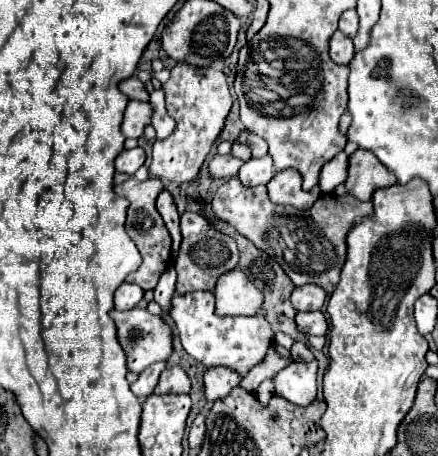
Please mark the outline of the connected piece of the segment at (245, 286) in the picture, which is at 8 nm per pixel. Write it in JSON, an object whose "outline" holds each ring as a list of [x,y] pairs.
{"outline":[[[239,267],[217,277],[213,293],[217,315],[255,315],[263,303],[263,293],[251,285]]]}

